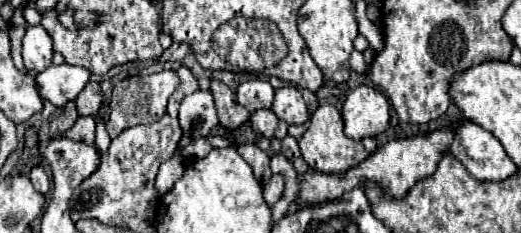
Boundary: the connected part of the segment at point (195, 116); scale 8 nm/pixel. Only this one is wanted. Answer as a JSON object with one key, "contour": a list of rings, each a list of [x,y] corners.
{"contour":[[[197,90],[183,98],[179,108],[179,126],[185,138],[207,136],[217,124],[217,112],[211,92]]]}

